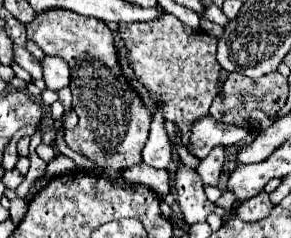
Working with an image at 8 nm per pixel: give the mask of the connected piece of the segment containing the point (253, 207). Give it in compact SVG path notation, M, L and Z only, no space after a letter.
M260 192L256 198L250 198L248 202L242 202L236 210L236 216L244 222L256 222L264 218L272 210L272 202L266 192Z

